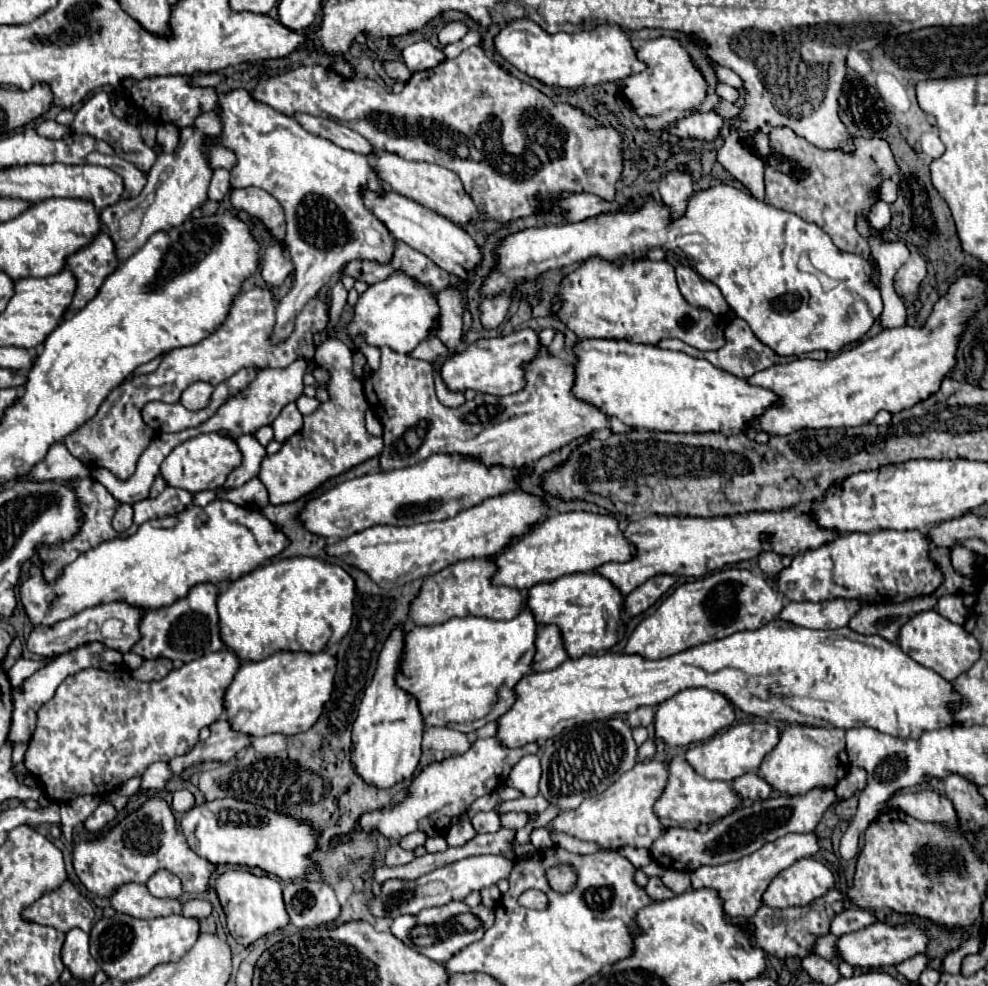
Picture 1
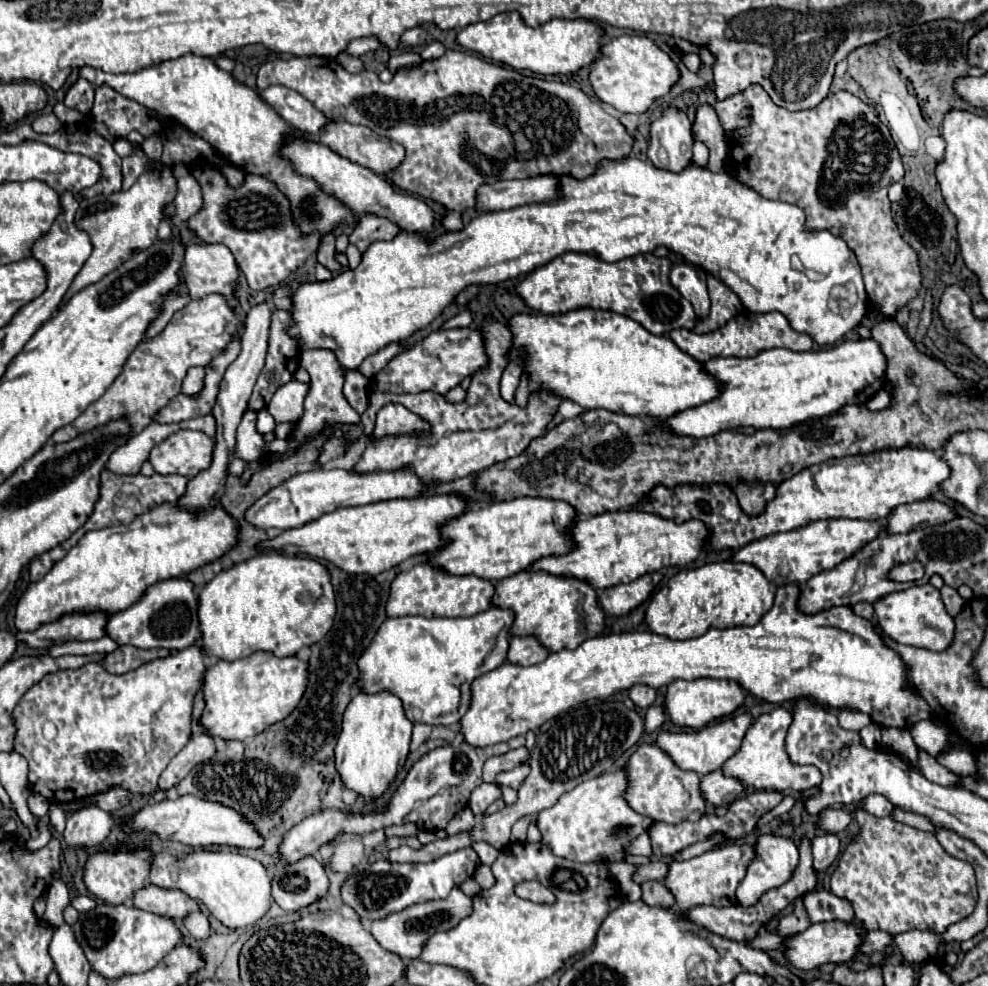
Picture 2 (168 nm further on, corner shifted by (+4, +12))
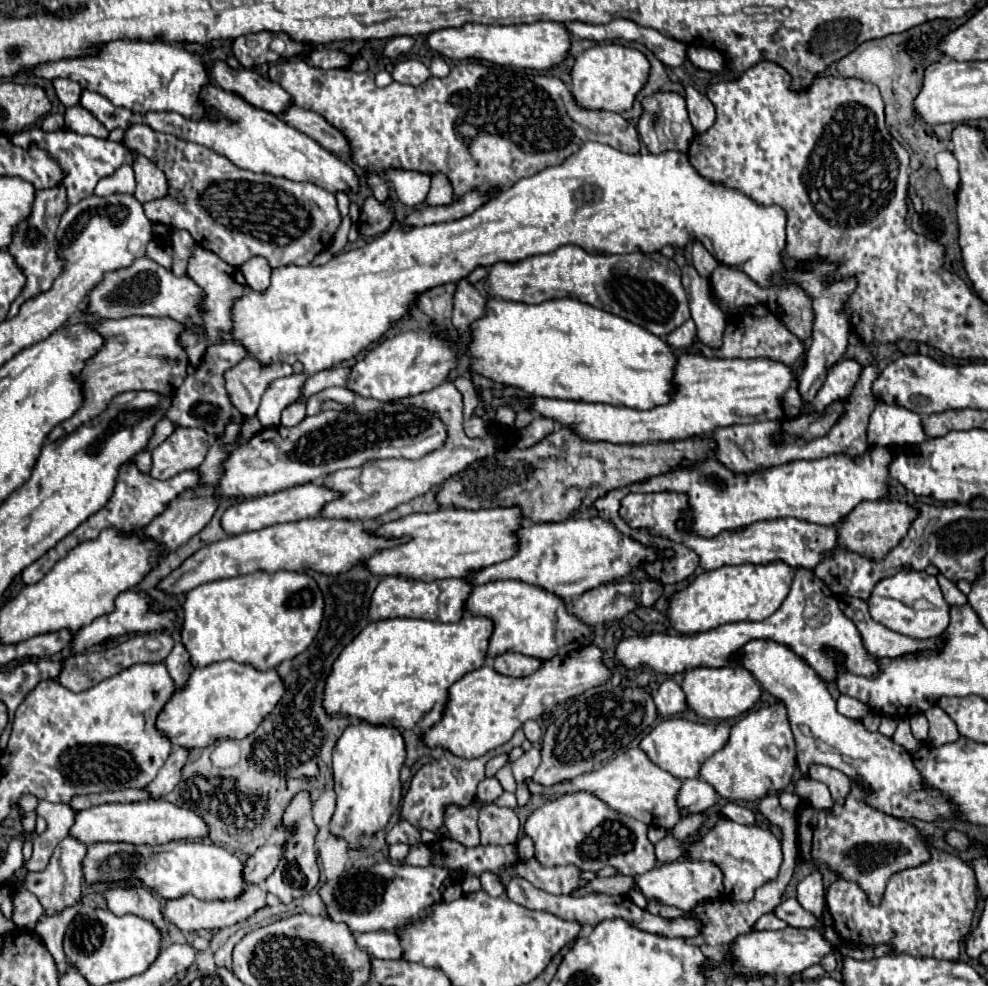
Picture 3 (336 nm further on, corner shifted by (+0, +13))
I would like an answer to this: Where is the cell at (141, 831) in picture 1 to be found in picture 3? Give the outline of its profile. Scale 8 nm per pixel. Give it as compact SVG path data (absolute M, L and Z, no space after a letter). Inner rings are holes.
M113 888L105 892L105 900L109 904L109 910L115 916L125 916L125 914L135 914L143 920L149 920L161 936L167 934L167 924L161 912L161 902L147 890L125 890L125 888Z

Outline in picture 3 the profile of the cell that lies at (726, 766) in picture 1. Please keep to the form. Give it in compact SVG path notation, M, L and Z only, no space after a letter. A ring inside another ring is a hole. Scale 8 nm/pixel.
M671 718L671 720L659 722L639 742L639 748L661 770L673 774L675 778L687 780L687 778L697 778L699 764L703 764L707 756L713 756L719 748L723 748L723 744L727 742L727 732L729 732L727 724L699 724L699 722L691 722L685 718Z

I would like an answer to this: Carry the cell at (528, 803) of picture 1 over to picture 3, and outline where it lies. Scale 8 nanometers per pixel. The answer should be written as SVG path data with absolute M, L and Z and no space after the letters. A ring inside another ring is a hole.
M485 804L479 810L479 832L481 844L513 844L519 834L519 820L511 808L499 808L495 804Z

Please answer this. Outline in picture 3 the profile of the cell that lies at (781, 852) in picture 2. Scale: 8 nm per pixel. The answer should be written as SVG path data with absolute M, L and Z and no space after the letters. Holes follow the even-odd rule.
M703 812L699 814L691 814L687 818L681 818L673 828L671 834L675 840L683 842L685 846L685 858L689 860L701 860L701 862L713 862L721 872L723 872L723 886L725 886L725 894L733 900L751 900L753 892L763 886L769 880L775 880L775 876L779 874L779 866L783 862L783 854L781 854L781 842L767 830L767 828L759 828L759 826L743 826L737 824L733 820L729 820L727 816L719 814L719 820L715 822L713 828L709 828L703 836L701 836L701 824L705 824L707 816Z

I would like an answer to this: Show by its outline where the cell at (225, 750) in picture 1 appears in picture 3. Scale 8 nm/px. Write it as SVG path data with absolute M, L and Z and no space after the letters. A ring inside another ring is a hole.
M171 748L167 762L159 768L157 776L145 786L145 790L151 794L151 798L161 798L175 788L175 784L179 782L179 772L185 766L187 754L189 752L185 748Z

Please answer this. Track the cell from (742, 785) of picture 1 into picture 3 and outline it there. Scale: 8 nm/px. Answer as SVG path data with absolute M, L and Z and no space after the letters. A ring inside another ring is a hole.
M683 780L679 794L677 794L677 806L683 816L697 814L697 812L707 812L719 796L715 796L715 790L709 784L703 784L701 780Z

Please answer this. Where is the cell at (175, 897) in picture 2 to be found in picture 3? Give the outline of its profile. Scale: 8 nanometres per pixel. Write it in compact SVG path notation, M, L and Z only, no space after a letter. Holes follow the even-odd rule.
M249 886L241 896L233 900L197 900L195 896L183 896L177 900L169 900L163 908L163 916L167 922L175 924L181 932L197 932L197 930L221 930L233 926L241 920L251 918L257 910L261 910L267 902L267 892L259 886Z

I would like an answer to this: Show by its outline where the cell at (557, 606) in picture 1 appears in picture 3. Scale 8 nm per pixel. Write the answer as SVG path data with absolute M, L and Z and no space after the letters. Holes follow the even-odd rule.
M499 580L483 586L473 586L469 598L465 600L465 610L473 616L489 618L489 598L493 598L493 634L489 638L487 658L497 658L505 652L519 652L525 656L535 656L539 660L551 660L555 656L555 610L561 606L561 598L519 580Z

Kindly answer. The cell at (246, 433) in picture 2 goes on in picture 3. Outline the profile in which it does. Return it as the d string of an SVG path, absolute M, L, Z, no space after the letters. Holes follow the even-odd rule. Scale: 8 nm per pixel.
M243 358L233 368L225 370L223 378L231 402L235 404L235 408L239 408L239 412L243 412L245 418L249 418L257 412L267 386L273 380L289 374L293 374L293 368L289 364L265 366L257 360Z

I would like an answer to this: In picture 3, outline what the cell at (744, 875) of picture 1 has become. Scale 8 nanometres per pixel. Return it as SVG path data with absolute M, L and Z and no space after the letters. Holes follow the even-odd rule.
M681 858L681 860L675 860L675 862L661 864L659 868L653 868L651 872L635 876L633 886L637 890L641 890L641 894L647 900L655 900L655 902L661 902L661 904L677 906L677 908L683 908L687 912L699 900L723 896L723 874L719 872L719 868L715 868L715 864L691 862L691 860Z

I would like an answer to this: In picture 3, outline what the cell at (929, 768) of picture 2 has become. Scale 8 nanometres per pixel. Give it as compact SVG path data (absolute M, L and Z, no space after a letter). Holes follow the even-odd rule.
M901 720L901 722L899 722L899 726L897 726L895 734L891 736L891 740L893 740L895 744L903 746L907 752L915 752L915 748L919 748L919 744L921 744L921 742L917 742L917 740L913 738L907 720Z

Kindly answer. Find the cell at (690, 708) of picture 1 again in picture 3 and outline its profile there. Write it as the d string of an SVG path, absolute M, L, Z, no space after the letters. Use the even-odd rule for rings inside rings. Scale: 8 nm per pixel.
M721 666L721 668L693 668L685 674L685 680L681 684L685 696L687 696L687 706L695 710L703 718L737 718L749 708L755 706L755 702L761 696L761 688L753 674L743 668L743 666Z

